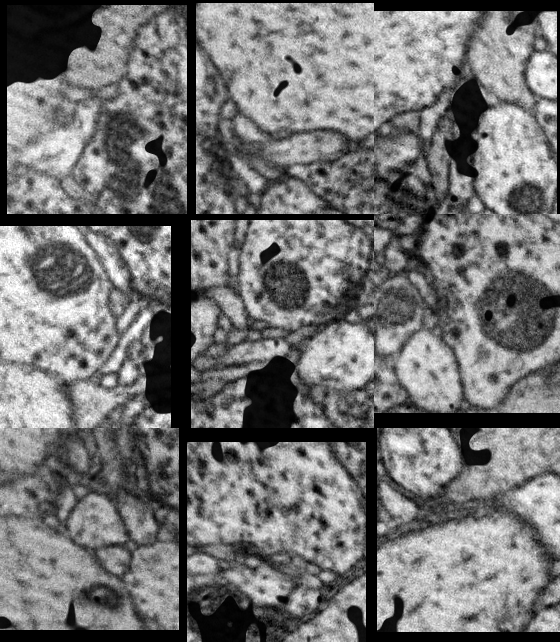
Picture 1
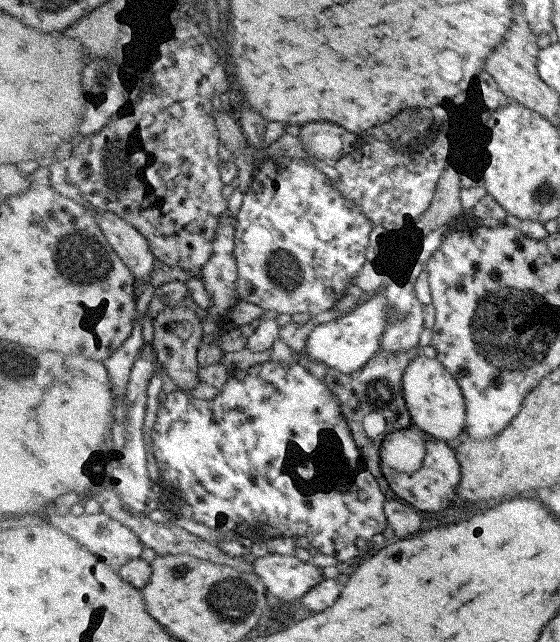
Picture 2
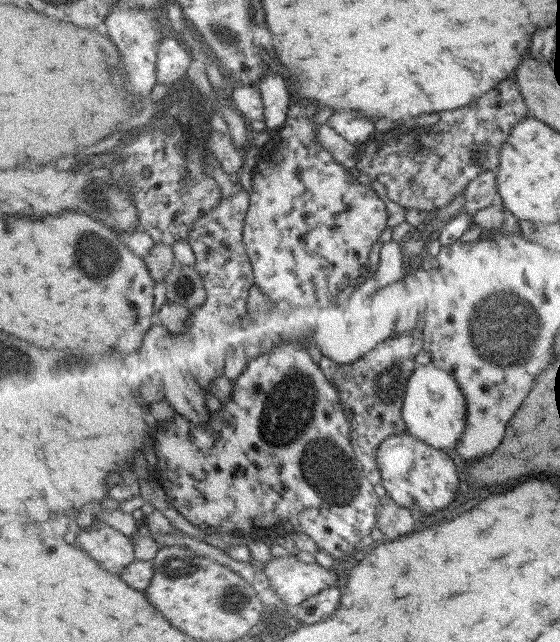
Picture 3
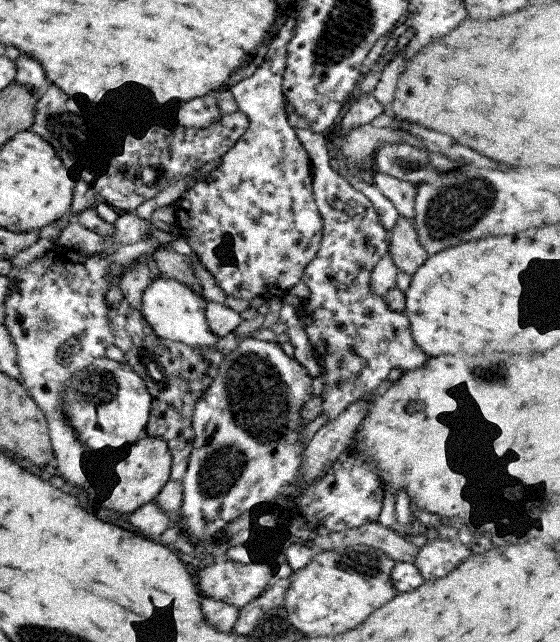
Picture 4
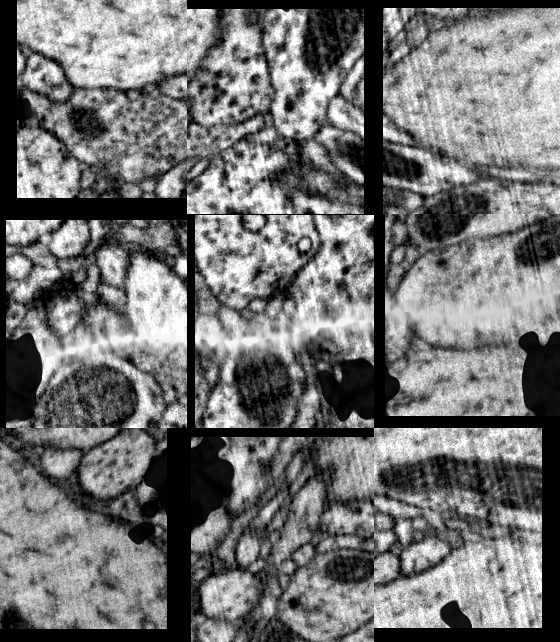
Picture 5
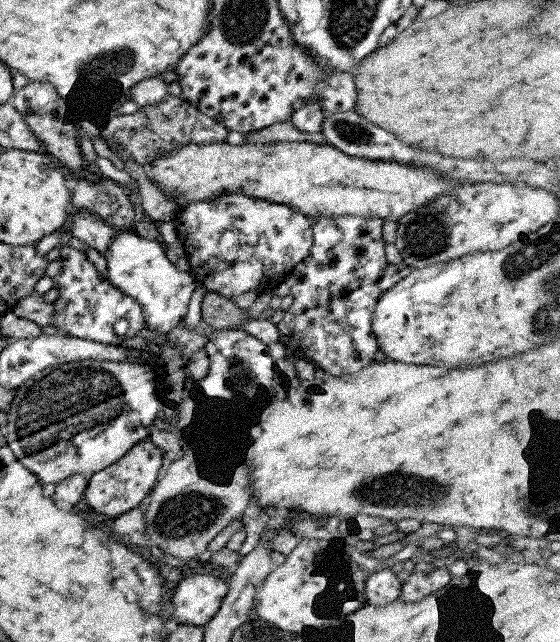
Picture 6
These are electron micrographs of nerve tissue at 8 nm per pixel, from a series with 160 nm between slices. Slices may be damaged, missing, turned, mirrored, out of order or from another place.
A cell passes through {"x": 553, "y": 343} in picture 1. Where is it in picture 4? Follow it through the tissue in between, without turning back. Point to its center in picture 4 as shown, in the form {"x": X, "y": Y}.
{"x": 56, "y": 314}

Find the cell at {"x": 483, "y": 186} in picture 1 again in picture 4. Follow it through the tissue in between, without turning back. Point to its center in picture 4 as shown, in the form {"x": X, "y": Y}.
{"x": 25, "y": 186}

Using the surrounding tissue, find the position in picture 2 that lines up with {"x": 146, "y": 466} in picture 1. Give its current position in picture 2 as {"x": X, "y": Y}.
{"x": 154, "y": 478}

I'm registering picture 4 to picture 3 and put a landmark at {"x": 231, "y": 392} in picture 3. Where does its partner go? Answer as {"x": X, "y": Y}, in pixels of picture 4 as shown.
{"x": 320, "y": 390}

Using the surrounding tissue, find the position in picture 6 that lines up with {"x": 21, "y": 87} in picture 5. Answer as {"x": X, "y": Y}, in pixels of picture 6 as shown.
{"x": 11, "y": 103}

